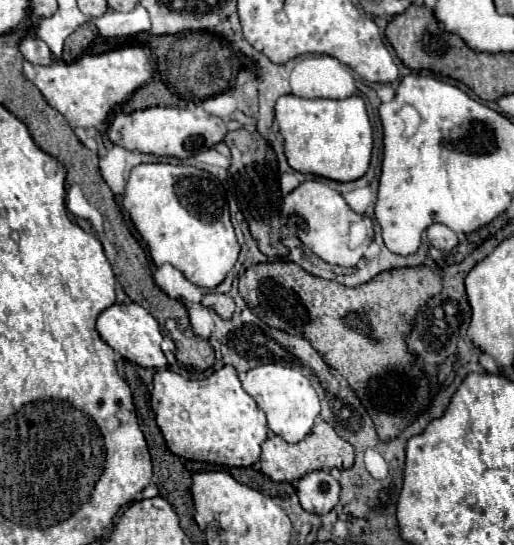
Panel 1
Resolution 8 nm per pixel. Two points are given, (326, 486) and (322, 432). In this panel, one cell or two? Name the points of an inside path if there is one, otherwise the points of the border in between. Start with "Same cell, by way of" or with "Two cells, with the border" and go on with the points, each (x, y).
Two cells, with the border (295, 485), (295, 483), (298, 482), (299, 479), (305, 477), (307, 473), (311, 473), (311, 471), (323, 470), (330, 472)

